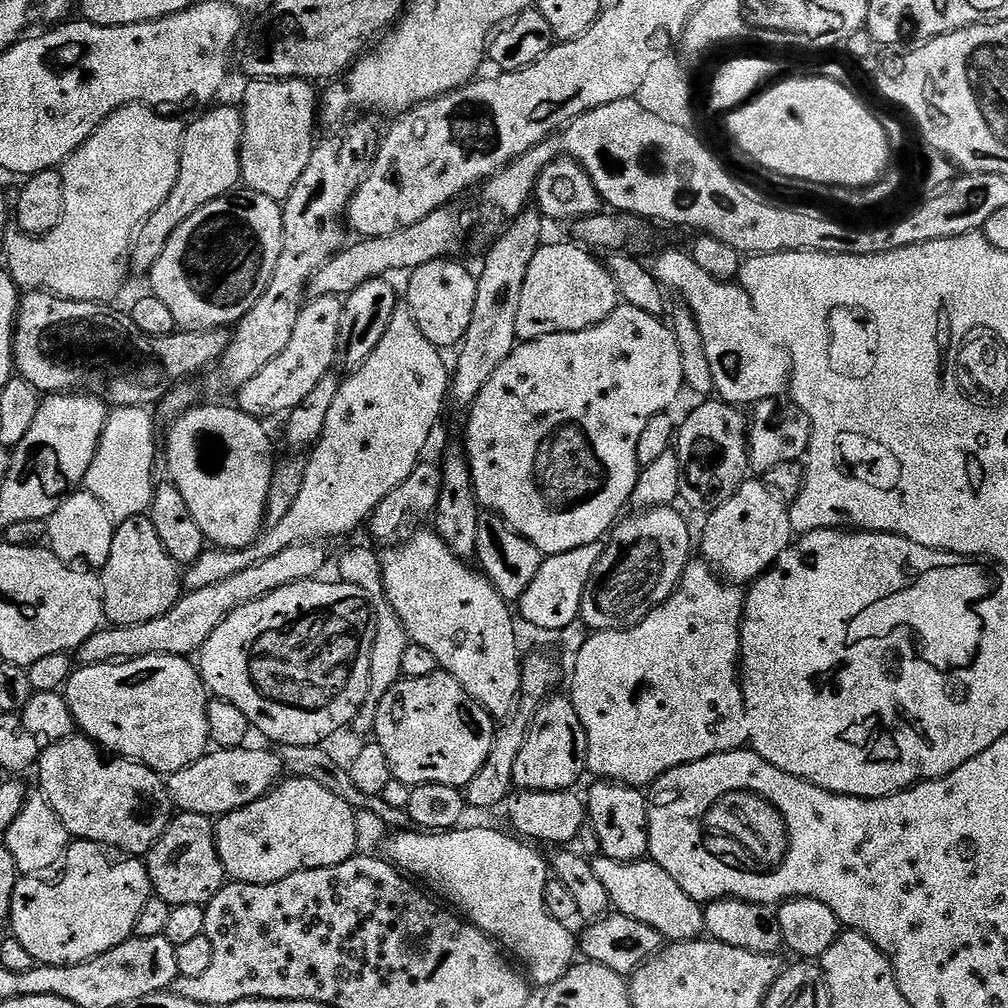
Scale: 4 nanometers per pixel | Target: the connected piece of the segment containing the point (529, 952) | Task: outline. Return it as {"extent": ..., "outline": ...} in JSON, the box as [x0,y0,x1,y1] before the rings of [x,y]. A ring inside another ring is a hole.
{"extent":[386,827,578,990],"outline":[[[464,827],[447,832],[397,831],[391,837],[392,849],[386,853],[387,859],[401,873],[412,878],[421,876],[433,893],[441,892],[467,923],[481,928],[501,949],[516,955],[528,967],[526,976],[533,985],[541,984],[541,989],[547,990],[578,960],[577,933],[562,926],[562,922],[554,922],[546,910],[544,891],[550,879],[549,861],[546,856],[544,860],[539,847],[507,831]]]}

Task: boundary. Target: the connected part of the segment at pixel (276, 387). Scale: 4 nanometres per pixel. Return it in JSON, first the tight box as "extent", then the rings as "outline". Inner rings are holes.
{"extent":[238,296,344,418],"outline":[[[339,296],[308,300],[300,309],[298,326],[294,326],[294,334],[286,345],[286,350],[282,350],[282,354],[278,354],[274,362],[262,366],[262,370],[258,370],[258,374],[254,374],[254,378],[250,378],[250,382],[246,382],[238,390],[240,411],[260,418],[263,417],[263,412],[272,416],[275,412],[287,414],[297,408],[302,398],[306,398],[306,394],[310,394],[310,390],[314,390],[314,386],[322,382],[324,375],[333,371],[336,364],[338,326],[342,326],[343,309],[344,301]]]}

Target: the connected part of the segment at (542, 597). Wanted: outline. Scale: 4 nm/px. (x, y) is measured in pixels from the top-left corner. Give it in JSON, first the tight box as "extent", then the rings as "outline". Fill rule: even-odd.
{"extent":[518,542,604,634],"outline":[[[597,542],[578,546],[578,550],[566,550],[566,554],[544,556],[538,574],[534,574],[534,582],[526,586],[526,594],[522,594],[518,602],[519,619],[552,634],[560,633],[570,622],[579,620],[586,582],[590,582],[590,574],[594,574],[594,566],[598,566],[603,553],[604,544]]]}

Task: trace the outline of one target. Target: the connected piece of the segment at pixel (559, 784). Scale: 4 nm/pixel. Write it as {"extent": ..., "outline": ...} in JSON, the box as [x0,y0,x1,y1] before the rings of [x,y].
{"extent":[514,695,588,792],"outline":[[[549,695],[539,705],[524,733],[522,750],[514,761],[514,785],[525,792],[566,792],[575,789],[588,763],[588,743],[578,710],[567,695]]]}

